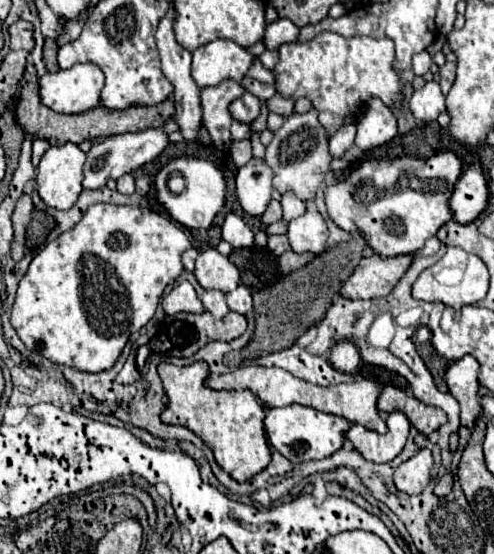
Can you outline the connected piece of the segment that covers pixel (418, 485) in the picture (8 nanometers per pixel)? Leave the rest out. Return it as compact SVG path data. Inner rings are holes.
M420 449L412 459L402 463L394 473L394 483L398 491L404 491L408 495L420 495L428 483L430 483L430 471L432 471L434 459L430 449Z

